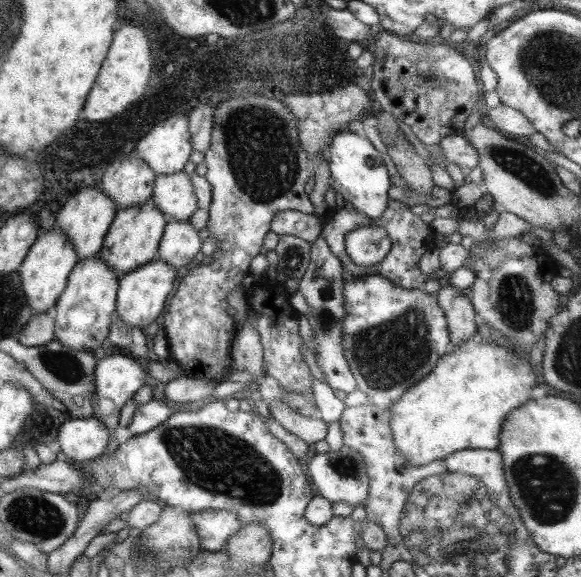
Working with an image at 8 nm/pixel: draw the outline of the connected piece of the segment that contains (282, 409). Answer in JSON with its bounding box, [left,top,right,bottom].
[268,403,327,448]

